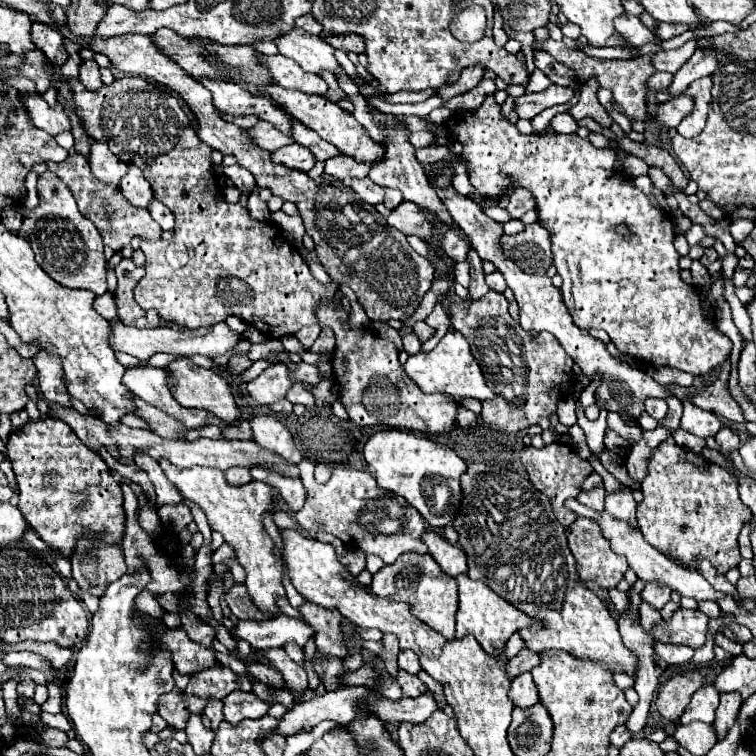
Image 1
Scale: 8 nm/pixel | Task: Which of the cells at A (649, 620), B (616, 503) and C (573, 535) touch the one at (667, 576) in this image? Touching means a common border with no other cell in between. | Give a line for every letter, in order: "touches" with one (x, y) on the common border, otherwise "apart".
A: apart
B: touches (620, 520)
C: touches (607, 538)

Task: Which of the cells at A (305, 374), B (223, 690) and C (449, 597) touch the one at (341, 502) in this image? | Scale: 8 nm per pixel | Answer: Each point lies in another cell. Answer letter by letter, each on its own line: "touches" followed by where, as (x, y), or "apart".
A: apart
B: apart
C: touches (404, 553)

